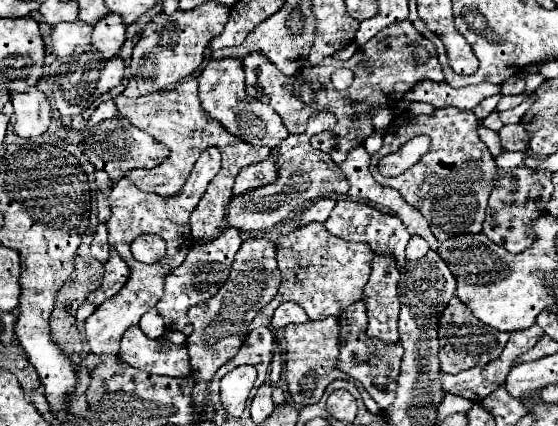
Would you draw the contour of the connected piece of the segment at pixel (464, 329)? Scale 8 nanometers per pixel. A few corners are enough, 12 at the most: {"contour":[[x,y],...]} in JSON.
{"contour":[[457,297],[441,313],[443,373],[485,365],[509,333],[485,325]]}

